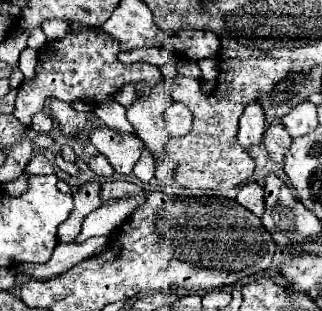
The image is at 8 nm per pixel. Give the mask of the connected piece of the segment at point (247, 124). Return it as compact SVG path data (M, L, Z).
M250 104L244 114L240 116L240 132L238 132L238 144L244 150L250 150L252 146L262 144L262 134L266 130L266 120L264 120L264 112L262 106Z

